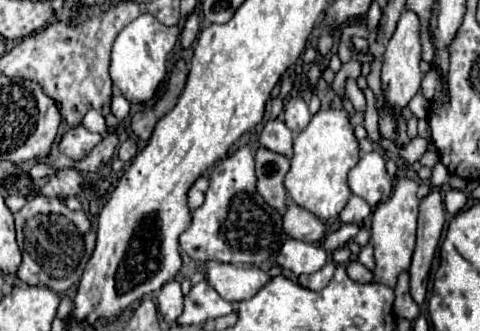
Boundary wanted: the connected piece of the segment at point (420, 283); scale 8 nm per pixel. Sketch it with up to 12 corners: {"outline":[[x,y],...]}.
{"outline":[[433,167],[433,189],[419,205],[417,247],[409,267],[411,297],[425,301],[431,261],[445,225],[439,185]]}

